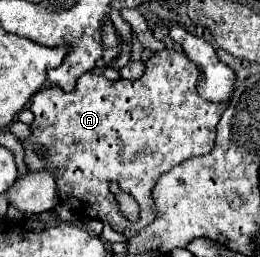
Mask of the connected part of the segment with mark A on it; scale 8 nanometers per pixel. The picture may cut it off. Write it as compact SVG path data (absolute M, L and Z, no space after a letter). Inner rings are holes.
M165 48L165 50L161 50L161 52L155 52L155 54L145 62L145 72L143 72L143 76L141 76L139 80L123 80L123 78L121 78L121 80L117 80L117 82L109 82L105 76L99 76L99 74L95 74L95 72L89 72L89 74L81 76L81 80L77 80L77 86L75 86L73 92L65 92L65 90L55 88L55 86L43 86L43 88L33 96L33 100L31 100L31 112L35 114L35 120L33 120L33 124L31 124L31 136L29 136L29 140L23 142L27 168L29 168L29 170L41 170L41 168L45 168L45 170L53 172L53 174L55 174L55 180L57 180L57 194L59 194L61 202L65 202L65 204L69 204L69 206L73 208L73 212L77 212L77 214L81 214L81 216L99 218L99 220L103 220L103 222L109 222L111 228L117 230L117 232L121 232L121 230L125 230L125 228L131 228L131 230L141 230L141 228L145 228L145 226L147 226L149 222L153 222L153 220L157 218L157 214L159 214L159 210L157 210L157 206L155 206L155 202L153 202L153 194L151 194L151 192L153 192L153 186L155 186L155 182L157 182L157 178L159 178L161 174L169 172L173 166L181 164L183 160L187 160L187 158L191 158L191 156L203 156L203 154L209 154L209 152L213 150L215 126L217 126L221 114L225 112L227 102L209 102L209 100L201 98L201 96L197 94L197 88L195 88L197 80L199 80L199 68L197 68L197 64L195 64L193 60L189 60L189 56L187 56L185 52L177 52L177 50ZM111 184L117 184L119 190L131 194L131 196L137 200L137 204L139 204L139 208L141 208L141 218L139 218L137 222L127 220L125 214L119 210L119 204L117 204L117 200L115 200L115 194L113 194L111 188L109 188Z

